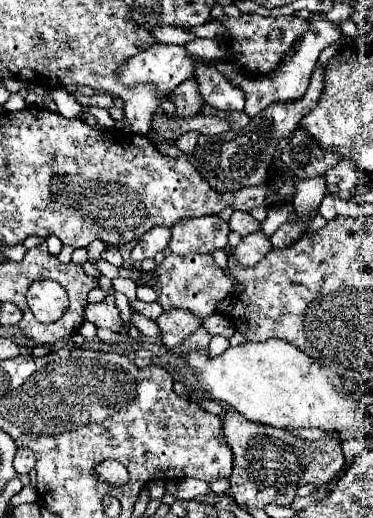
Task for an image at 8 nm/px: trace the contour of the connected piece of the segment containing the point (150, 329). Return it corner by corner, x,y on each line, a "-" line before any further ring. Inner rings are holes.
133,311
131,313
131,321
133,321
133,325
143,333
143,335
147,335
147,337
159,337
161,333
159,333
159,327
157,327
157,323
155,321
151,321
151,319
147,319
147,317
143,317
141,313
137,313
137,311

